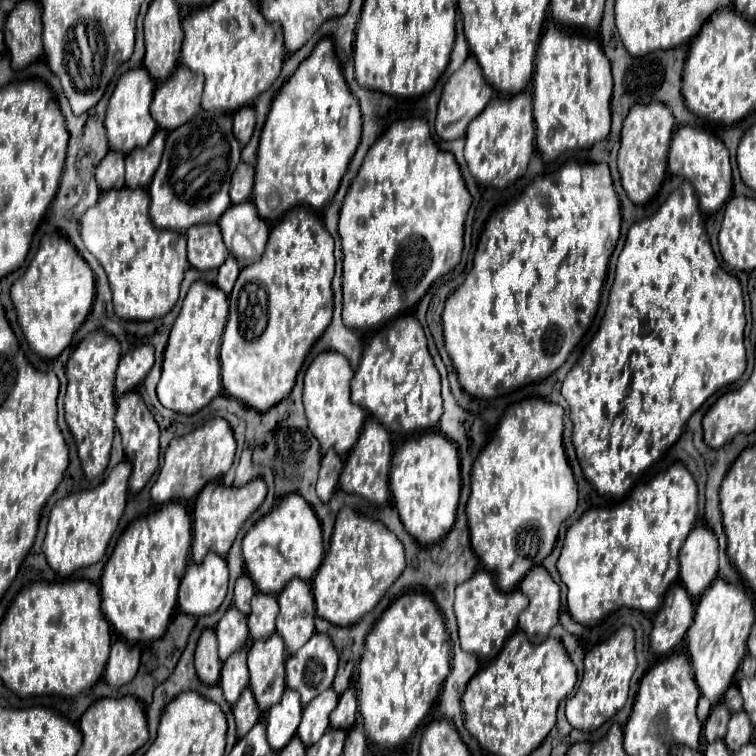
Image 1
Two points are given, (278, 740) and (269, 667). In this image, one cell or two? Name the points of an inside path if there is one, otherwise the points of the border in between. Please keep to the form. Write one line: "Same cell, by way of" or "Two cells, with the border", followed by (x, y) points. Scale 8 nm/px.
Two cells, with the border (265, 716), (269, 713), (269, 708), (272, 708), (272, 705), (281, 699), (287, 688)

